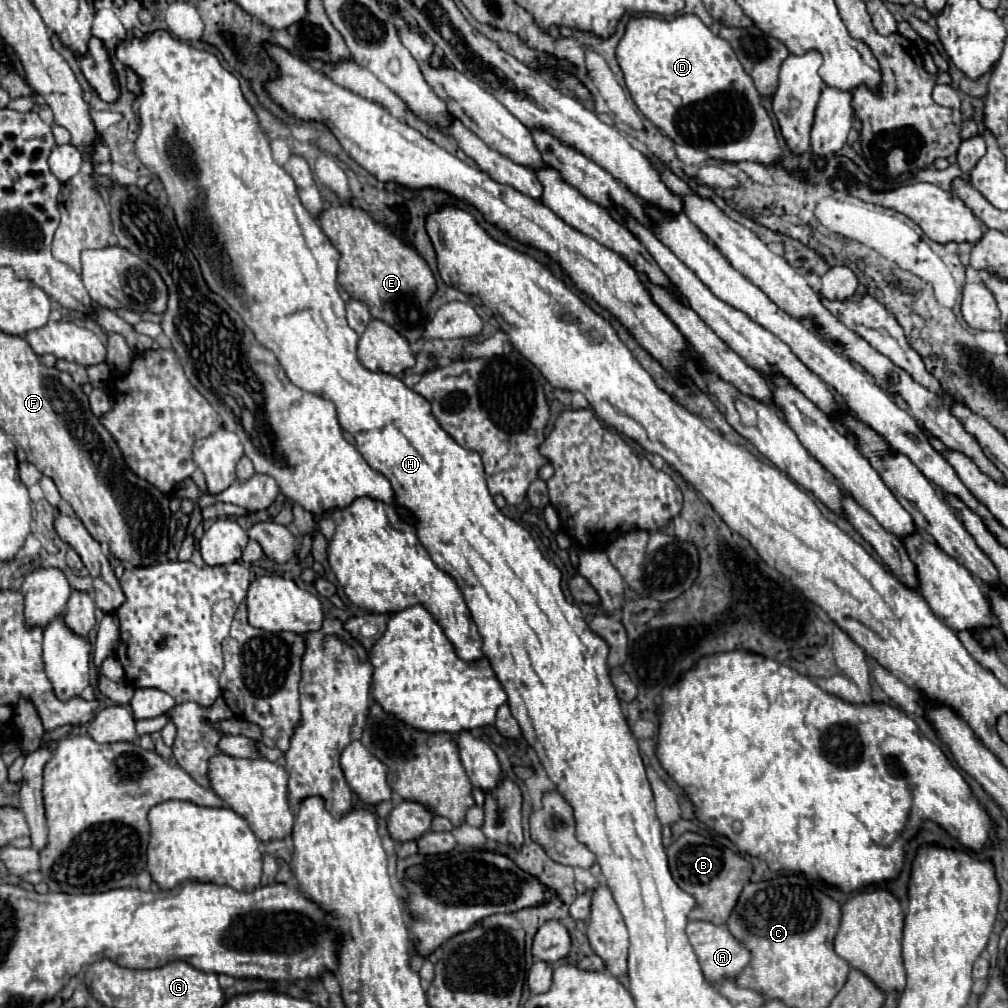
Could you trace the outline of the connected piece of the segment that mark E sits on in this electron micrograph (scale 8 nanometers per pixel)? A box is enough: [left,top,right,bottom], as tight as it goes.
[318,205,436,343]

